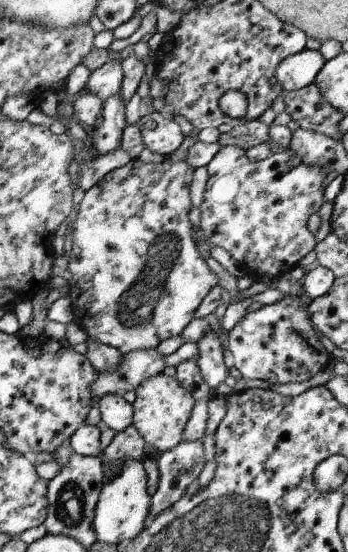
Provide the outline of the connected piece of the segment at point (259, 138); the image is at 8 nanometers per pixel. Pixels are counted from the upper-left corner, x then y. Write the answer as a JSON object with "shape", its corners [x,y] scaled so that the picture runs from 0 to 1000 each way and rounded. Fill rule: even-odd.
{"shape":[[[741,216],[670,230],[649,241],[635,241],[626,257],[635,266],[675,263],[710,272],[741,261],[776,259],[779,248],[773,230]]]}

